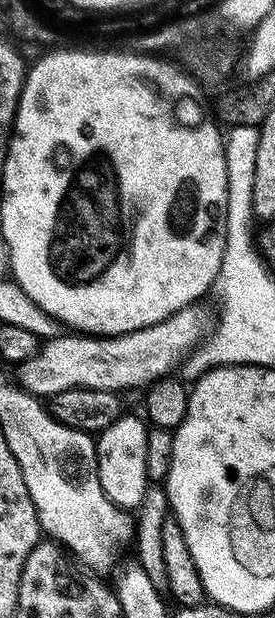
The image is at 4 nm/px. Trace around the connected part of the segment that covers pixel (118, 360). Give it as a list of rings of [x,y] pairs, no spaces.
[[[204,303],[188,305],[182,311],[162,319],[162,323],[154,323],[145,329],[123,333],[117,337],[98,337],[95,335],[61,335],[53,341],[44,341],[39,353],[26,359],[18,367],[18,384],[21,389],[32,393],[41,399],[53,397],[58,391],[70,391],[74,387],[86,387],[87,389],[111,389],[113,391],[125,391],[124,389],[136,389],[147,387],[153,381],[169,376],[172,369],[181,364],[191,354],[192,350],[200,344],[202,333],[200,328],[208,317],[208,309]]]

